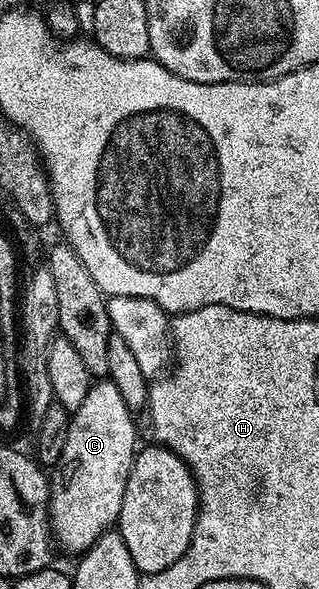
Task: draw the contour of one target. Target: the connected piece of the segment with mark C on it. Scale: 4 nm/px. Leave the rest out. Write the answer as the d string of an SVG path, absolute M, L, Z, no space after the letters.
M97 379L90 384L83 403L69 419L67 441L61 460L51 473L49 486L49 523L56 544L69 553L80 555L90 549L101 533L117 524L123 507L127 475L139 452L134 410L127 407L119 387L111 379Z

